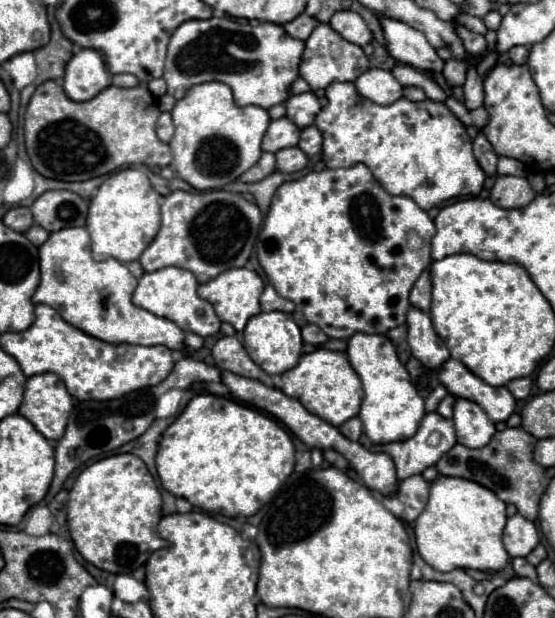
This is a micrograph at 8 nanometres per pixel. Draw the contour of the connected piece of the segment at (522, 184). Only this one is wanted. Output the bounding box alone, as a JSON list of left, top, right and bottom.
[490,175,536,209]

